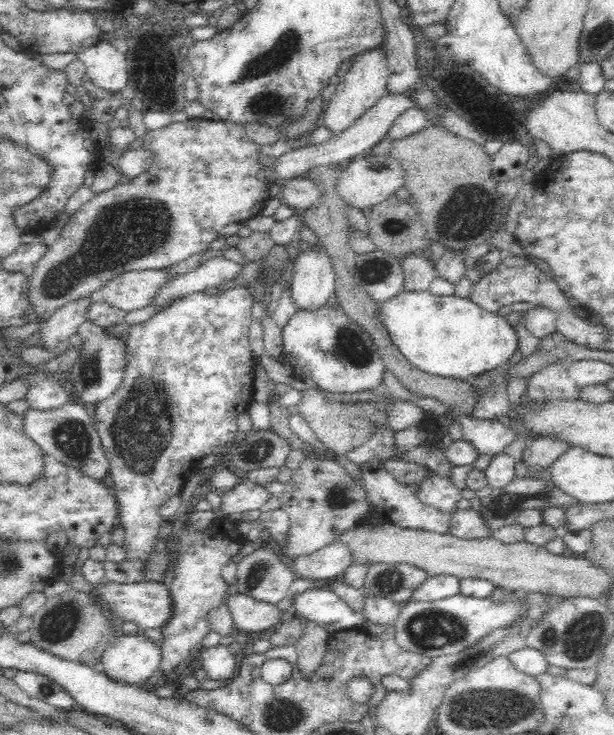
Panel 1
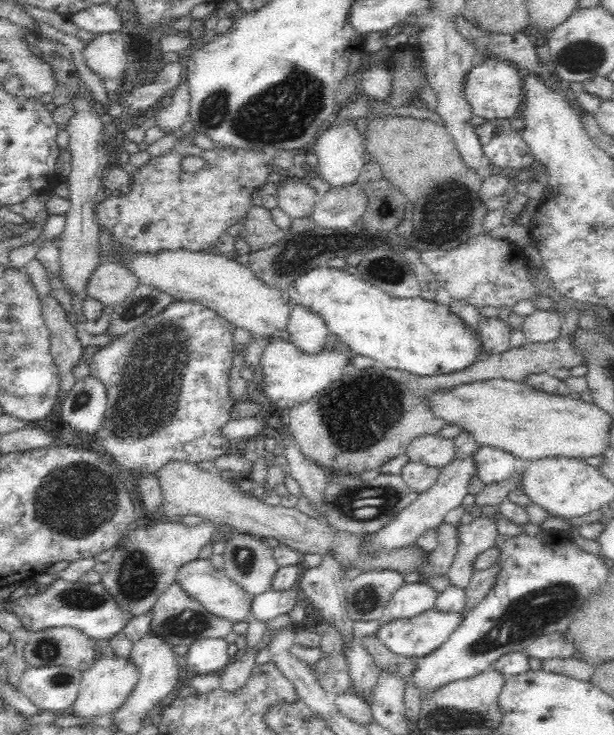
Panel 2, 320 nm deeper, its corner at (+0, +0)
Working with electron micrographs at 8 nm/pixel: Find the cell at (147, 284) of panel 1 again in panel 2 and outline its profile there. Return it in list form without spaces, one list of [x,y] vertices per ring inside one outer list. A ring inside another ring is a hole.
[[[106,261],[95,268],[88,280],[88,296],[105,307],[120,306],[140,284],[140,277],[120,262]]]

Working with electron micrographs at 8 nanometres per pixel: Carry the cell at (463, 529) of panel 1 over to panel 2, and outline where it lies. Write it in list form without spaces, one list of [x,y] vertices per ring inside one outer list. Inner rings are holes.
[[[442,522],[437,535],[437,548],[431,551],[425,570],[420,573],[423,579],[434,576],[446,576],[457,554],[459,544],[459,526]]]

